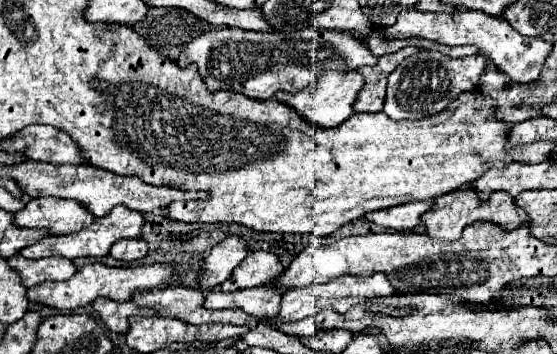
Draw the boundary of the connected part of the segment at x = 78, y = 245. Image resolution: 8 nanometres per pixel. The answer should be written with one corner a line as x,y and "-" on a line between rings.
115,207
111,213
107,213
105,217
95,219
89,227
81,229
79,233
71,233
71,235
61,235
61,237
45,237
39,243
25,247
19,251
19,255
27,257
27,259
43,259
43,257
65,257
65,259
77,259
77,257
105,257
111,249
111,245
119,239
137,239
143,227
143,215
139,211
131,211
127,207

